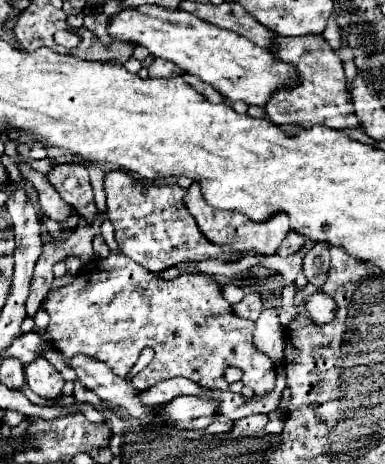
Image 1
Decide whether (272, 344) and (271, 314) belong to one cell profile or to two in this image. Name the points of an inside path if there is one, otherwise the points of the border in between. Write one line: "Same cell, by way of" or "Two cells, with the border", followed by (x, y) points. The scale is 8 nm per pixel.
Same cell, by way of (268, 330)

